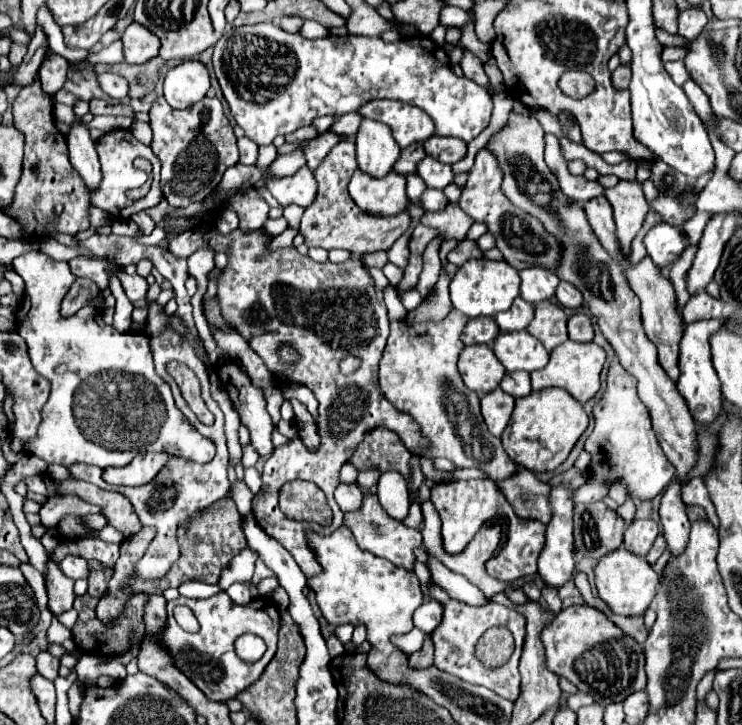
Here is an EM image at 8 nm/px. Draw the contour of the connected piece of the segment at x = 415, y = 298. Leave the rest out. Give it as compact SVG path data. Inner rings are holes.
M415 288L409 290L409 292L401 298L401 302L403 302L403 306L405 306L407 310L415 310L415 308L421 304L421 300L423 300L423 298L421 298L421 294L419 294Z

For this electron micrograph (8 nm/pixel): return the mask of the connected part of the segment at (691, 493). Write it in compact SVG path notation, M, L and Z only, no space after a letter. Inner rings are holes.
M689 478L687 482L681 484L681 500L685 504L697 504L697 506L703 506L705 512L709 514L709 520L713 522L715 528L719 528L719 519L715 510L713 510L713 502L703 486L703 480L701 478Z

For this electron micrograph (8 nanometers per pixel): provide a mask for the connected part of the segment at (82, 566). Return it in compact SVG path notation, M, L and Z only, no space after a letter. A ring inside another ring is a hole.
M67 554L67 556L59 562L59 568L63 570L65 576L69 576L69 578L73 578L73 580L87 578L87 574L89 574L87 560L81 558L81 556L73 556L73 554Z

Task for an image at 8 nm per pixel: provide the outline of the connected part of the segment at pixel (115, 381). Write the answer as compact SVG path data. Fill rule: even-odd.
M31 250L17 256L11 268L25 282L17 330L29 346L35 370L51 382L43 422L27 452L47 464L71 466L83 462L101 468L127 466L137 454L147 452L167 452L197 464L213 460L213 442L185 420L175 406L169 384L155 372L145 332L121 334L105 324L101 310L93 308L83 308L67 318L61 316L61 300L75 282L67 262L55 262L41 250ZM51 334L53 340L49 340Z

